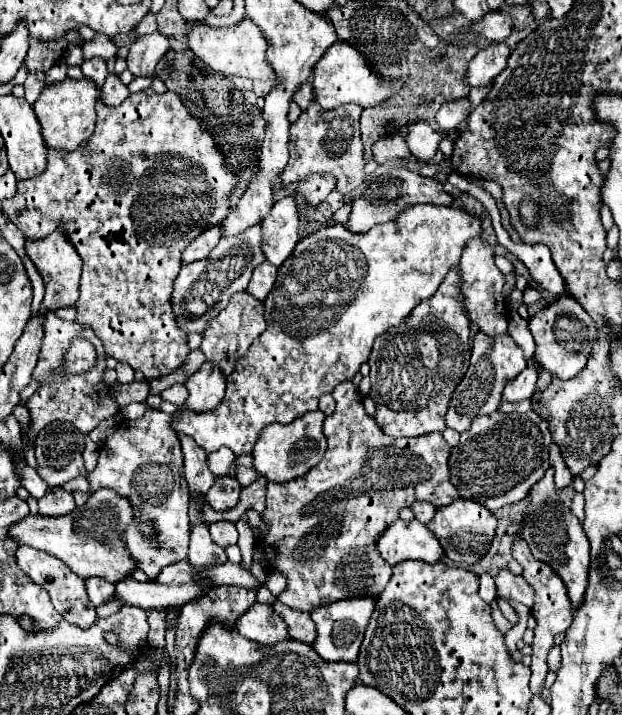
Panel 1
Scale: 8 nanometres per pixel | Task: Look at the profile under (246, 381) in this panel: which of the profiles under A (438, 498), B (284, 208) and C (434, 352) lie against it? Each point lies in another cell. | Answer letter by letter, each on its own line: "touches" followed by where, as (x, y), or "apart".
A: touches (339, 383)
B: touches (291, 253)
C: touches (411, 311)

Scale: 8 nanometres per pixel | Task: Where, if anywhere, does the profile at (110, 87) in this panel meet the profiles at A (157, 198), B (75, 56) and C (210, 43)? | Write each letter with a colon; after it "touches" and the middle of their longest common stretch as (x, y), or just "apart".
A: touches (114, 106)
B: apart
C: apart

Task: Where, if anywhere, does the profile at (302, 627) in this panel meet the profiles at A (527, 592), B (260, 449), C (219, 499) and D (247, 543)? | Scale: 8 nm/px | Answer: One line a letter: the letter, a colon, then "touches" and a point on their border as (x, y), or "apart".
A: apart
B: apart
C: apart
D: apart

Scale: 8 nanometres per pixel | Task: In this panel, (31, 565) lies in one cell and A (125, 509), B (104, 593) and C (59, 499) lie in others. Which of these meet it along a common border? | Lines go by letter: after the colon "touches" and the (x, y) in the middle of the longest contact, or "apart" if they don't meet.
A: touches (54, 556)
B: touches (87, 594)
C: apart

